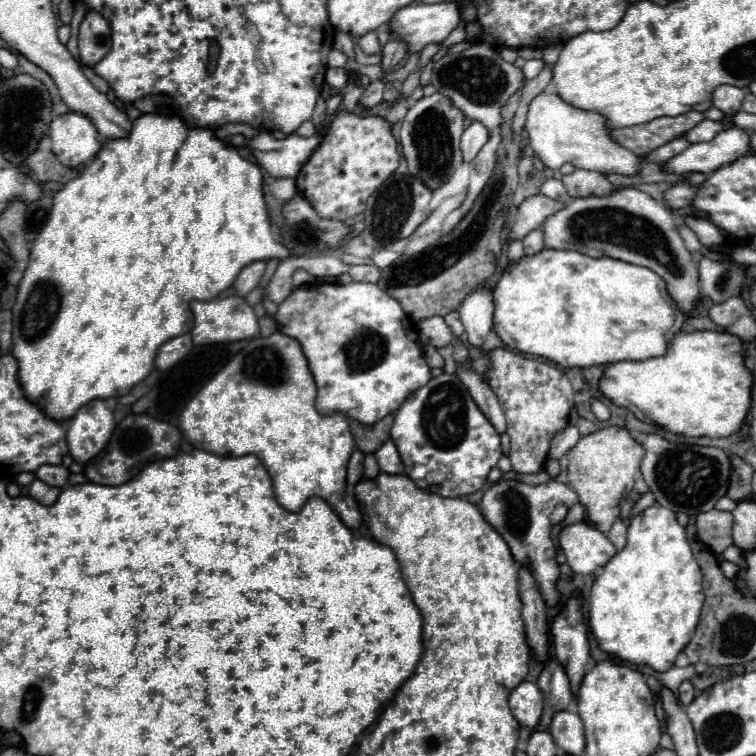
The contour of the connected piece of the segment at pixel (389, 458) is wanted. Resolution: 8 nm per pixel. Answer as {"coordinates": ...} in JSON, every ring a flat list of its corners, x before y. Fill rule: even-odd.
{"coordinates":[[388,440,374,456,376,456,378,466,380,466,382,472,386,472,386,474,402,474,404,472,400,454,398,454,398,450,396,450,392,440]]}

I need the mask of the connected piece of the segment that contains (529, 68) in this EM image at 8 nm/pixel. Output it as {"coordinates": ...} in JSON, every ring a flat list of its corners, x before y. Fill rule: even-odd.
{"coordinates":[[542,59,527,60,523,66,523,74,526,79,532,79,536,77,545,65,545,61]]}

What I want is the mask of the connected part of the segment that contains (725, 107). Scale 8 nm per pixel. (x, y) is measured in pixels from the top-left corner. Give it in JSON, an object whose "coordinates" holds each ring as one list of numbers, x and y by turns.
{"coordinates":[[718,86,712,94,712,104,726,116,734,116,744,100,744,90,738,86]]}

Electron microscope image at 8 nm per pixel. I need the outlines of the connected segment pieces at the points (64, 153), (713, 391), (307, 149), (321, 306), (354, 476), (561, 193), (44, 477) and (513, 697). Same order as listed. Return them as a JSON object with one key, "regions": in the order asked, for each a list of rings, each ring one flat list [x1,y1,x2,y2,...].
{"regions":[[[78,112,56,116,50,122,48,136,52,152,56,152,58,160,70,168,90,162,102,146,92,120]],[[678,332,668,342,664,356,640,362,612,362,604,368,598,382,602,396,612,400,616,406,628,408,639,420,658,424,674,434,708,438,730,436,744,426,750,410,750,386,752,374,744,366,742,340,728,332]],[[260,132,248,142,248,148,252,148,252,154,266,174,274,178,296,178,320,140,322,134,304,138,292,132,284,140,276,140,270,132]],[[320,282,314,286,302,286,278,306,274,318,286,336,292,336,302,344,318,386,316,408,320,414,340,412,362,424,374,424,396,412,412,392,430,380,430,368,424,360,424,350,414,324,404,314,400,304,378,288,378,284]],[[354,450,350,464,348,464,348,486,354,486,362,480,362,462,364,462,364,454]],[[556,178,546,180,542,184,542,188,540,188,540,194,548,196,548,198,554,198,554,200,564,200,564,202,570,200,570,196,566,194,566,190,562,188,562,180,556,180]],[[46,464,44,468,36,470,36,478,38,480,46,482,48,486,56,486,56,488,64,488,66,482,68,482,68,476,70,476,70,472,64,466,50,466,50,464]],[[522,682,512,694,510,694,510,710,514,718,524,724,534,728,542,716,542,692,534,682]]]}

